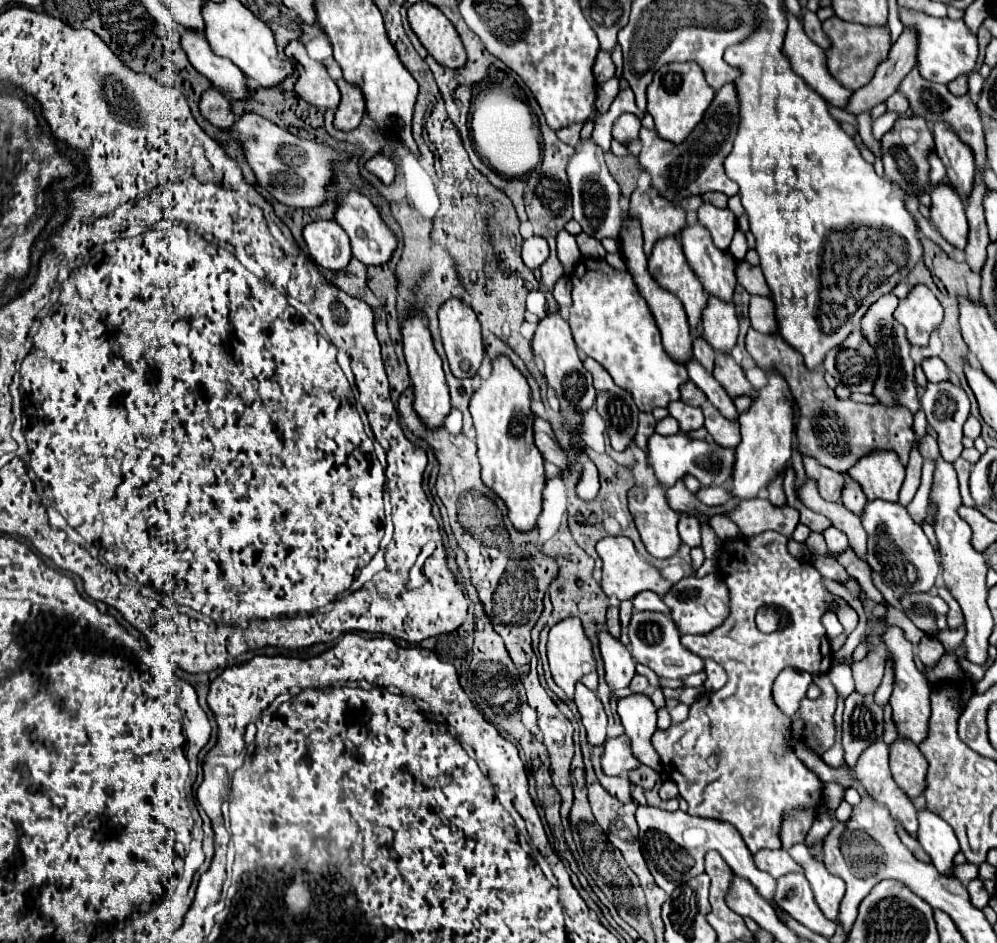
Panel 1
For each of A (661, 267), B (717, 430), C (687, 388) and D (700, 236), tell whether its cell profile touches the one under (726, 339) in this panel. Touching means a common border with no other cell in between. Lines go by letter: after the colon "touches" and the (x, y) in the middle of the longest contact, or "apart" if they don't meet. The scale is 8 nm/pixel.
A: touches (702, 312)
B: apart
C: apart
D: touches (719, 299)

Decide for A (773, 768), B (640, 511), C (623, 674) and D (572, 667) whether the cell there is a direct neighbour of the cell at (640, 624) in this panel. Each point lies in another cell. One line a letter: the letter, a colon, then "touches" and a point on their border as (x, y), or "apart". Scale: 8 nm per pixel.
A: touches (688, 649)
B: apart
C: touches (632, 656)
D: apart

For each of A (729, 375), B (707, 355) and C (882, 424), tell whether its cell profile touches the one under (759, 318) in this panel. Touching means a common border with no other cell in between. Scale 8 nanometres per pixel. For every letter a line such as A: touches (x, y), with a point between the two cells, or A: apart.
A: apart
B: apart
C: touches (762, 332)

